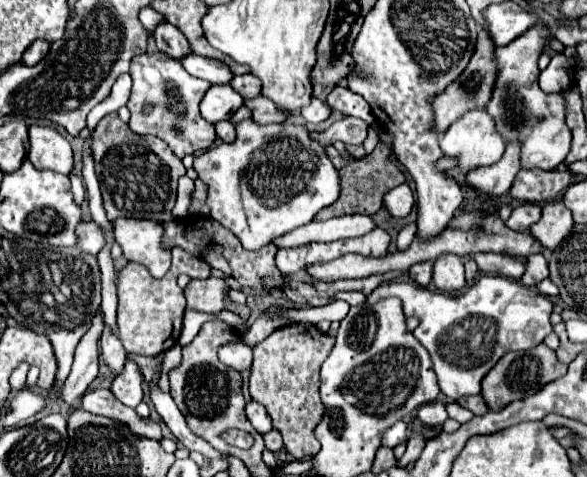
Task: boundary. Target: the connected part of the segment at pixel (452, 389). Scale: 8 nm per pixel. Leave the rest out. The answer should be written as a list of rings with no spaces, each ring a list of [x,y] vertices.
[[[480,275],[478,281],[460,295],[432,293],[412,283],[384,283],[366,297],[366,303],[374,305],[386,297],[398,297],[404,315],[420,319],[414,337],[430,353],[440,391],[454,401],[464,395],[478,395],[480,381],[504,353],[528,351],[542,343],[552,331],[552,303],[548,297],[534,287],[524,287],[500,275]]]

